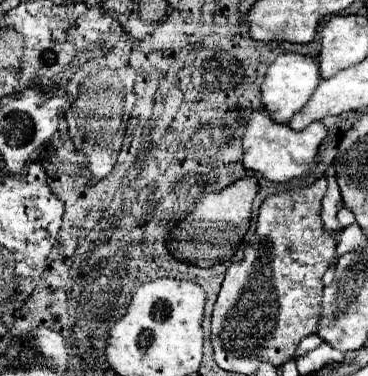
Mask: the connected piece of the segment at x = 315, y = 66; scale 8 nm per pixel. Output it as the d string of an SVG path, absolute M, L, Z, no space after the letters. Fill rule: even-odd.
M281 53L271 63L267 71L267 79L263 81L263 87L261 87L263 105L277 123L287 123L297 111L301 111L307 105L307 101L311 99L311 95L315 93L321 81L323 79L319 75L319 63L313 57L301 55L301 53Z

